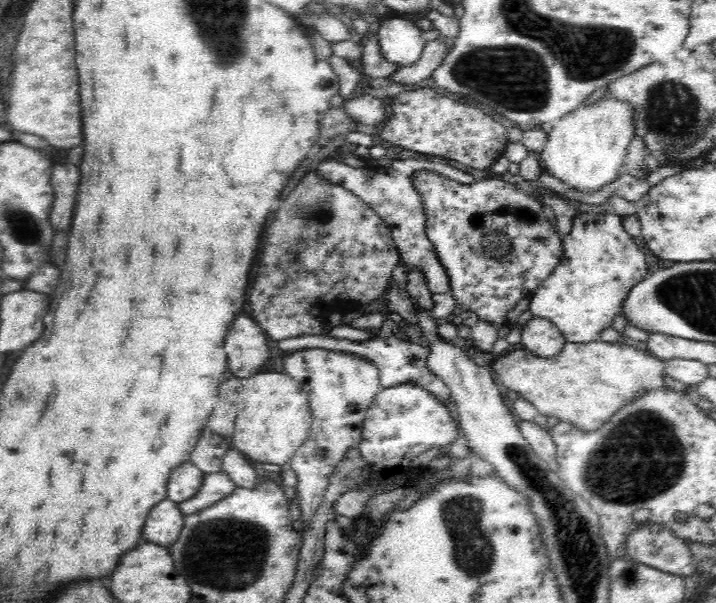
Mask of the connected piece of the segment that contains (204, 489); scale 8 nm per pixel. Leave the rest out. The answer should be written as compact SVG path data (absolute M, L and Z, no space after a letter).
M225 473L207 474L198 492L179 502L178 506L185 515L192 514L226 498L236 487L237 484Z

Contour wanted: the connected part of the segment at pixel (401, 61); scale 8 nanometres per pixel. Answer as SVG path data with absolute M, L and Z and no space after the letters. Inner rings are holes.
M402 18L387 19L376 34L381 56L397 66L414 66L426 46L421 30L413 21Z

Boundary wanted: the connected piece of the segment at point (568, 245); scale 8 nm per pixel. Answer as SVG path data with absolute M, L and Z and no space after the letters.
M578 204L576 220L570 234L562 236L564 254L560 265L532 291L529 310L533 316L552 321L567 342L588 344L598 342L601 332L612 328L614 318L621 313L621 306L628 291L648 274L645 254L640 250L641 243L624 229L622 218L614 214L598 214L596 206Z

